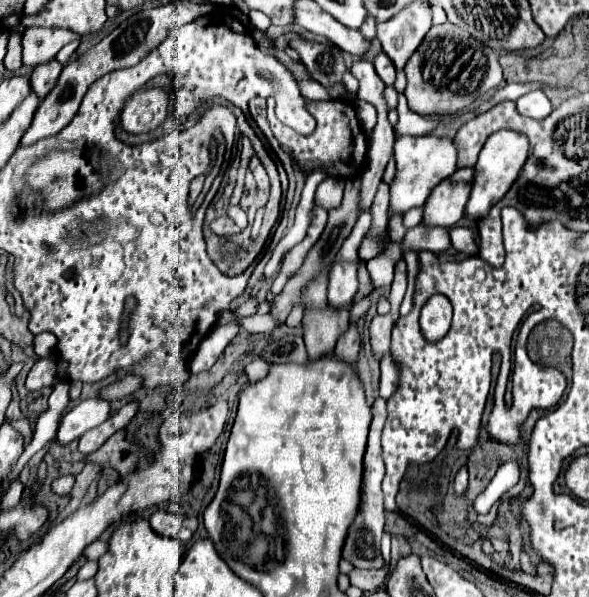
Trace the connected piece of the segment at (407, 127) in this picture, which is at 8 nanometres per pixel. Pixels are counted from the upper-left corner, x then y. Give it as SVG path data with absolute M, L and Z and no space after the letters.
M400 95L396 109L398 109L398 123L394 125L394 135L396 137L402 137L402 135L414 135L414 137L428 135L438 125L448 125L450 121L456 119L456 115L444 115L444 117L438 117L438 119L426 119L422 115L416 115L414 111L408 109L404 95Z

